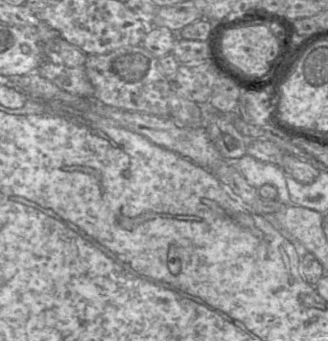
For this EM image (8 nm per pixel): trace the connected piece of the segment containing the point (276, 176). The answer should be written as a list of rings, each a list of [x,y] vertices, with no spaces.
[[[249,155],[232,163],[235,163],[236,168],[251,186],[258,189],[263,185],[272,185],[277,190],[277,200],[284,205],[291,204],[287,189],[287,174],[282,168],[275,164],[261,162]]]

